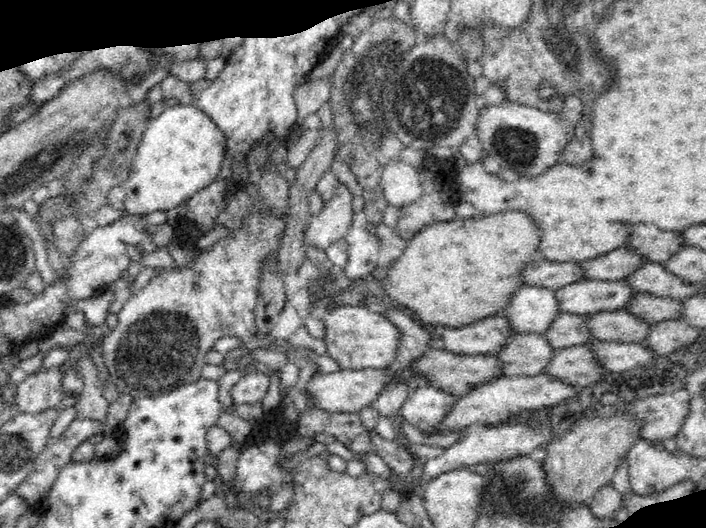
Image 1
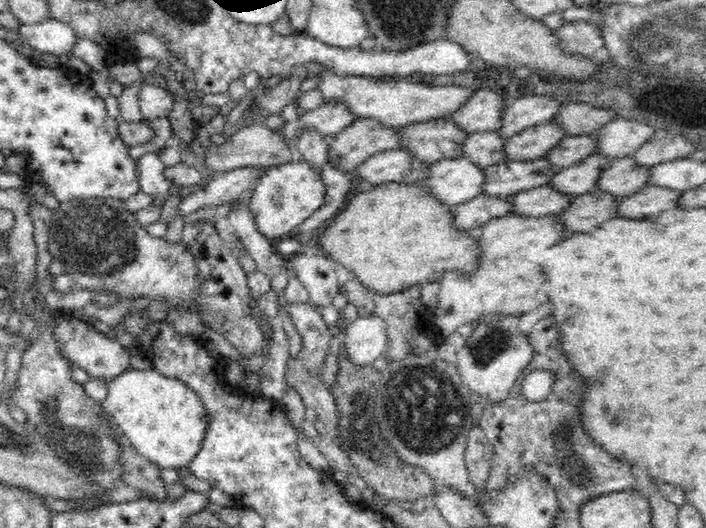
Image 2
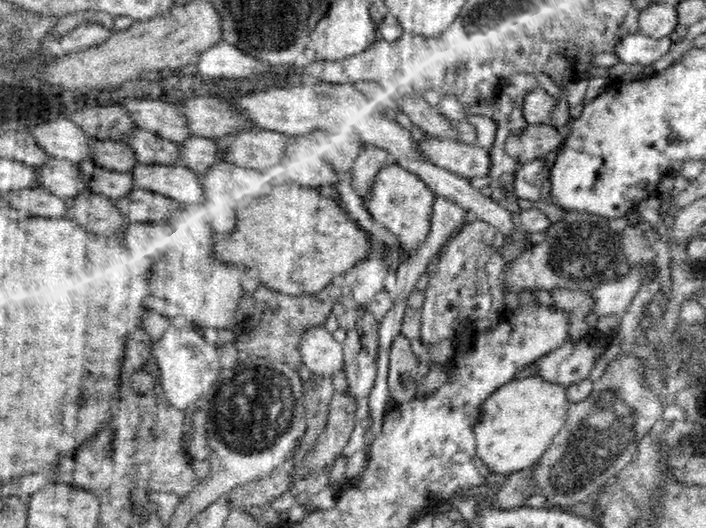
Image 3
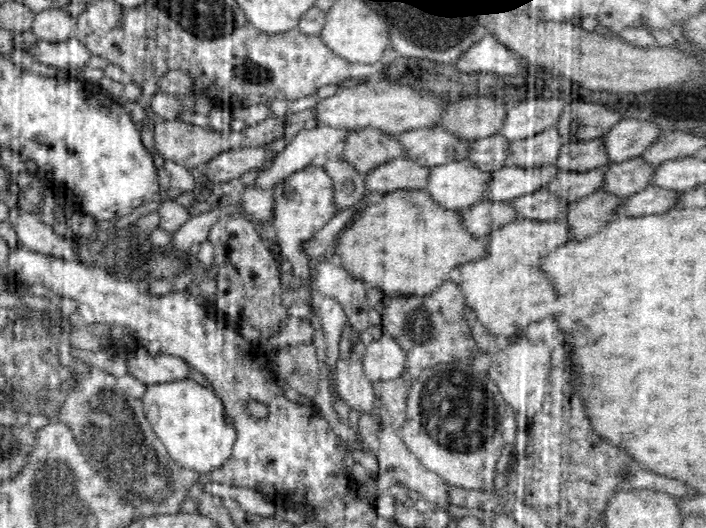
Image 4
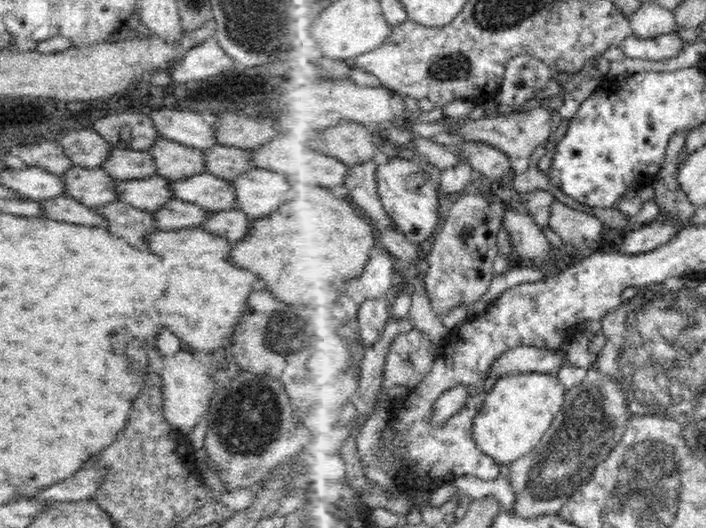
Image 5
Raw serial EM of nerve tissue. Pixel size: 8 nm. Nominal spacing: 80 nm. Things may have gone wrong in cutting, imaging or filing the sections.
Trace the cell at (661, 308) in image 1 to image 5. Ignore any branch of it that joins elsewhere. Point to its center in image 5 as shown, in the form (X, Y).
(123, 164)

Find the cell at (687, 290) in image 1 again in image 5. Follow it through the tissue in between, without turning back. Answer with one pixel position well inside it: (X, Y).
(152, 194)

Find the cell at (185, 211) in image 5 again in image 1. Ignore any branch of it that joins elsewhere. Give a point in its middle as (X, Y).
(618, 263)

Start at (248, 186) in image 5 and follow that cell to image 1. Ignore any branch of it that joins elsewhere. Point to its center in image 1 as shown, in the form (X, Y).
(531, 310)

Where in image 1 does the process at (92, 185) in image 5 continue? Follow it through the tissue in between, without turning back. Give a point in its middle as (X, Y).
(694, 266)

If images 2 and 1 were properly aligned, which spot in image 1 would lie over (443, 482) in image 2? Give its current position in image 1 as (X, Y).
(430, 23)

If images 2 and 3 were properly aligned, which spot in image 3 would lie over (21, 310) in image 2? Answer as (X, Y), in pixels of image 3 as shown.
(658, 322)

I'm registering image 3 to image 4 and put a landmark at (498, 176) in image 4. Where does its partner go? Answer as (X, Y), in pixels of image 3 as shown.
(202, 179)

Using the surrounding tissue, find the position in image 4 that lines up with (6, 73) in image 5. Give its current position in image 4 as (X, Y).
(699, 66)

